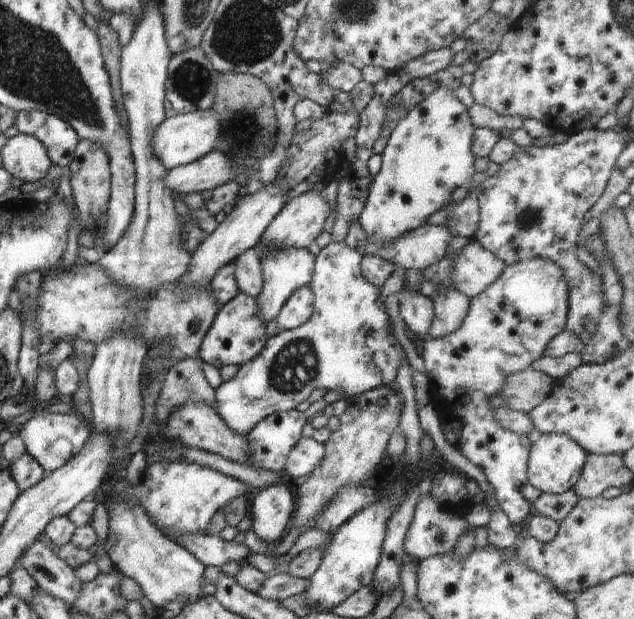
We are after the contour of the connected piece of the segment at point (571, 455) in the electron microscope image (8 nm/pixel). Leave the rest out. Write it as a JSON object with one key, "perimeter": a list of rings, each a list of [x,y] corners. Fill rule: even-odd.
{"perimeter":[[[540,434],[532,444],[528,457],[528,483],[542,493],[562,494],[574,488],[583,464],[586,460],[586,451],[574,439],[565,434]]]}

